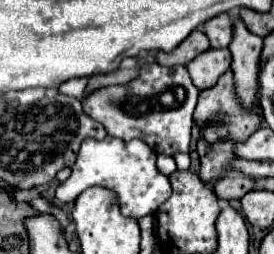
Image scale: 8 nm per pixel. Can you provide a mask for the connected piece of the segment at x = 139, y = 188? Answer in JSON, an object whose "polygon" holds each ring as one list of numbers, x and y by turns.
{"polygon":[[109,135,103,141,85,139,81,143,71,177,57,187,57,199,61,203,73,203,79,193,97,185,115,193,117,205,125,217,139,219,143,215,151,215,171,197,169,179,157,171,155,157,155,151,141,139,131,139,129,143]]}

